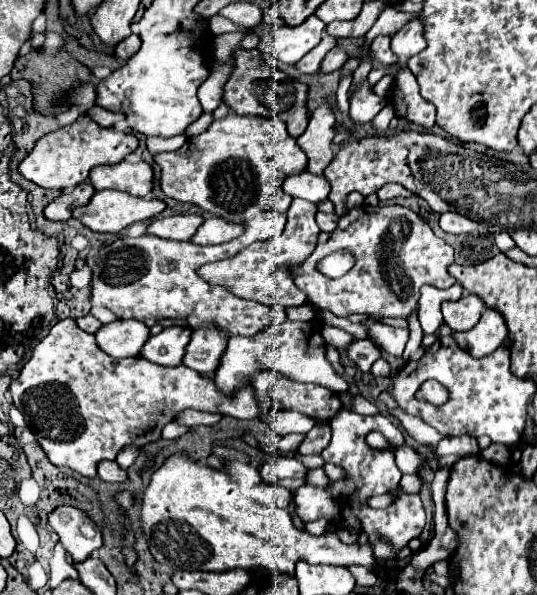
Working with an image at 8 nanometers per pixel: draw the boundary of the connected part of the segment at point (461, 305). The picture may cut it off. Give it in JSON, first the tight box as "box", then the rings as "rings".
{"box":[442,294,484,332],"rings":[[[474,294],[462,296],[456,302],[444,302],[442,304],[444,322],[454,332],[472,330],[478,324],[478,318],[482,316],[482,310],[484,310],[484,302],[478,296],[474,296]]]}

